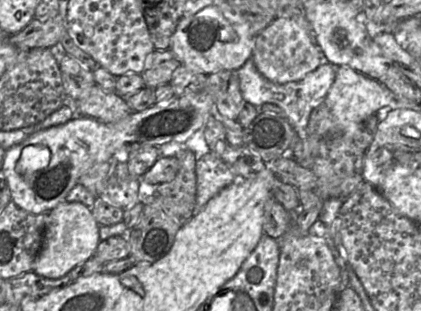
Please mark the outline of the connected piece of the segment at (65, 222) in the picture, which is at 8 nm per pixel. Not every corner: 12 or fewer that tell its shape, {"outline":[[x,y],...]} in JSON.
{"outline":[[65,200],[47,215],[32,271],[57,279],[94,256],[100,225]]}

